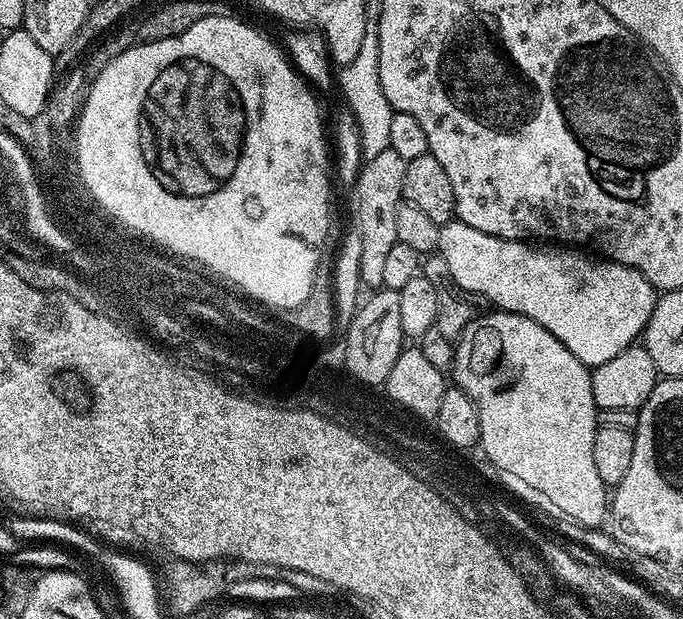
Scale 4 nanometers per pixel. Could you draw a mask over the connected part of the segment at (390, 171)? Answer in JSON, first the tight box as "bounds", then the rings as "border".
{"bounds":[350,150,408,290],"border":[[[382,150],[374,158],[364,160],[357,174],[356,182],[350,190],[358,190],[360,187],[360,210],[364,216],[362,228],[354,228],[355,235],[360,239],[360,282],[365,289],[376,290],[382,285],[385,259],[389,251],[398,243],[394,230],[394,214],[396,205],[401,203],[402,178],[406,174],[408,161],[404,160],[393,150]]]}

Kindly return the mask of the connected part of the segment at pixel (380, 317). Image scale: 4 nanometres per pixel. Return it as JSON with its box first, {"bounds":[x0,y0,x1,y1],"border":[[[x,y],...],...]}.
{"bounds":[344,290,406,386],"border":[[[376,290],[356,309],[356,315],[347,321],[348,337],[344,340],[344,364],[353,381],[364,386],[383,385],[387,381],[398,354],[406,347],[402,317],[398,307],[398,291]]]}

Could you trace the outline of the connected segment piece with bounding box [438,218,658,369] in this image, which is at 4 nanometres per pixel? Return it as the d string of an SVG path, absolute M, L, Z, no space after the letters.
M455 218L439 225L439 229L438 254L446 258L446 266L457 289L473 292L468 293L473 297L485 296L492 303L489 305L497 309L516 312L538 322L538 326L550 330L550 334L554 334L554 338L558 338L558 342L562 342L562 346L566 346L566 350L570 350L570 354L578 357L589 369L602 366L602 362L610 362L610 358L622 354L622 350L633 347L641 339L656 305L658 292L638 270L614 260L597 258L572 246L537 246L523 240L494 238Z

